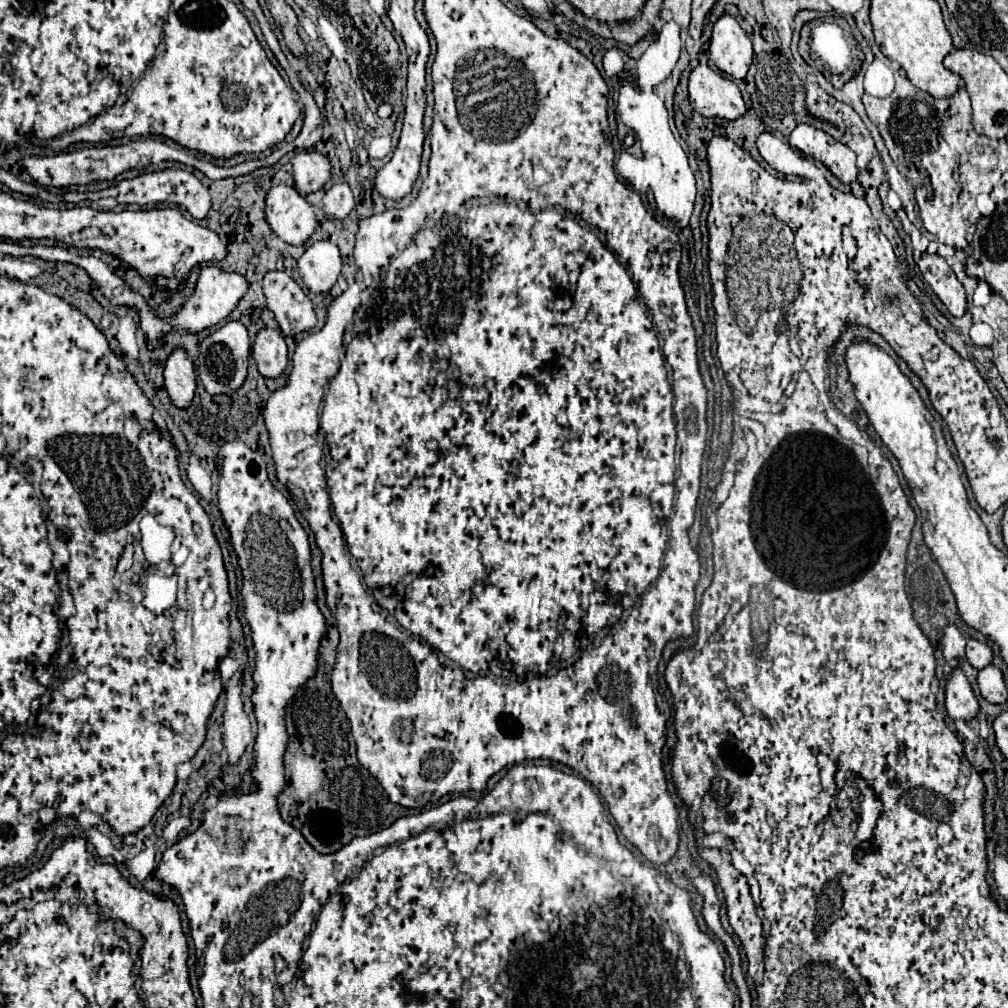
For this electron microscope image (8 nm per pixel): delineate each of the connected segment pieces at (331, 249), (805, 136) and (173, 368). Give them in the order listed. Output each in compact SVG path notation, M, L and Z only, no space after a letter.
M328 240L314 242L298 260L300 276L308 290L314 294L330 292L330 288L336 284L340 276L340 268L342 268L340 250L336 244Z
M800 124L790 134L790 146L804 156L820 160L840 182L850 184L856 180L856 154L826 132L816 130L810 124Z
M174 350L164 368L164 386L170 396L170 402L176 408L192 406L196 392L196 372L194 364L184 350Z

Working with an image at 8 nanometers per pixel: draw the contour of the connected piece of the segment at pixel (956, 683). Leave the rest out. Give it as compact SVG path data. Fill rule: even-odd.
M952 670L952 676L946 680L946 710L952 720L972 720L980 706L966 680L962 670Z

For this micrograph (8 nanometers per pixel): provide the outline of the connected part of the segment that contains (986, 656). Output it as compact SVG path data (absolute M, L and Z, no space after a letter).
M974 638L968 640L966 660L968 660L976 670L986 668L986 666L992 662L992 658L994 658L992 648L990 648L986 642L978 642L978 640L974 640Z

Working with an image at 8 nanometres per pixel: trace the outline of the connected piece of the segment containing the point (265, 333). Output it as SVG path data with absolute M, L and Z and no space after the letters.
M270 328L260 330L254 340L254 346L252 346L252 356L256 360L258 372L264 378L278 378L288 364L284 336Z

